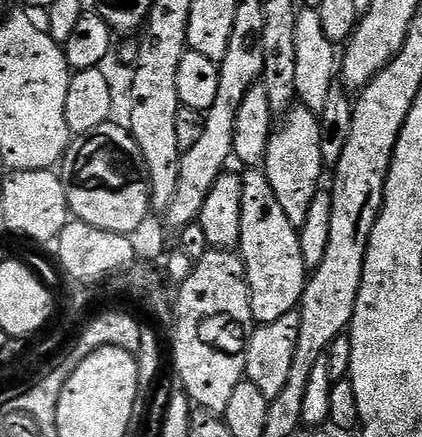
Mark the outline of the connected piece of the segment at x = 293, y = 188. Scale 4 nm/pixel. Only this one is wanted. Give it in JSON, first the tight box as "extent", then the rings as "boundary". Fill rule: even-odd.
{"extent":[262,104,326,228],"boundary":[[[296,104],[283,115],[282,122],[284,127],[281,130],[279,127],[272,131],[262,169],[270,180],[270,188],[274,188],[278,196],[278,204],[282,204],[282,212],[286,212],[286,220],[299,228],[306,224],[306,216],[310,216],[310,204],[314,204],[314,196],[322,186],[320,177],[326,173],[322,160],[320,120],[313,110]]]}

